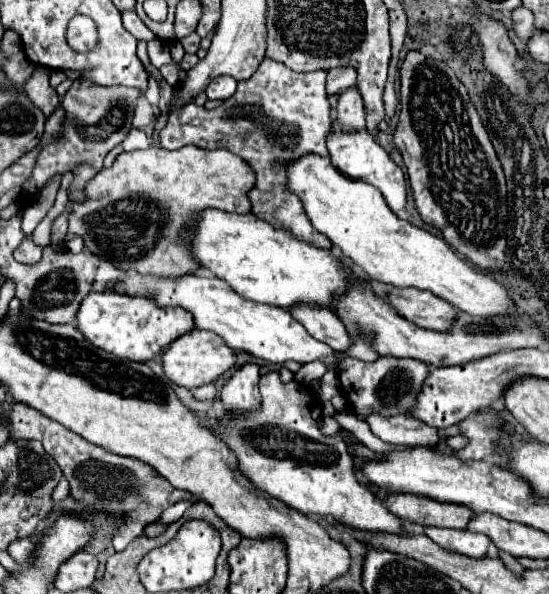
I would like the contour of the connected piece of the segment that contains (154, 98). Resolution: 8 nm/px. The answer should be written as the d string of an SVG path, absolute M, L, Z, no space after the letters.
M146 70L146 74L148 74L148 90L146 90L144 98L146 98L152 106L156 106L156 104L158 104L158 100L160 100L160 94L158 94L158 84L156 84L154 76L152 76L148 70Z

